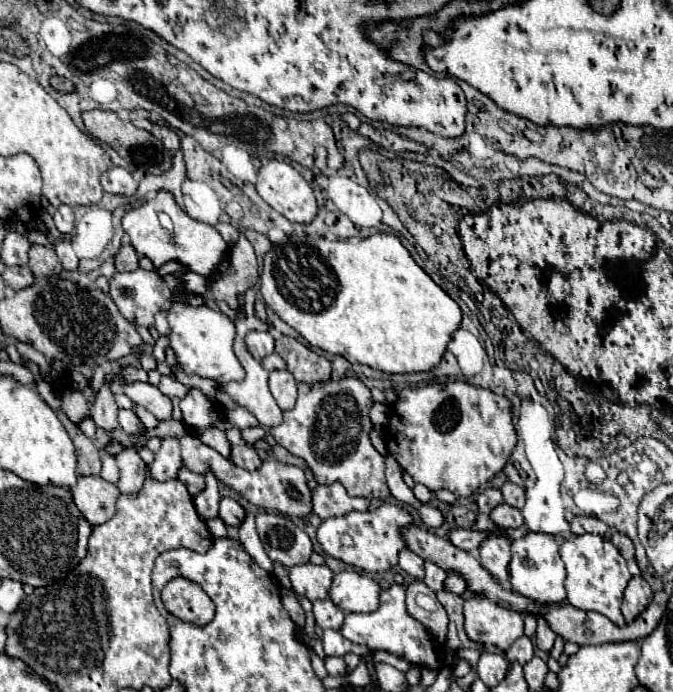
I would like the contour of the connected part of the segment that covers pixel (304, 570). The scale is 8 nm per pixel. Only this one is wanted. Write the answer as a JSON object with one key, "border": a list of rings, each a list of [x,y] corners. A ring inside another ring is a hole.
{"border":[[[296,565],[290,569],[290,583],[296,593],[308,597],[310,601],[326,599],[332,585],[332,571],[328,565]]]}

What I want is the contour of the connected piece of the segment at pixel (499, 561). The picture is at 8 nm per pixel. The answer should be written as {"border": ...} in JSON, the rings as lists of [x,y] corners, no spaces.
{"border":[[[490,533],[480,545],[480,563],[504,587],[508,587],[508,561],[510,561],[510,541],[506,537]]]}

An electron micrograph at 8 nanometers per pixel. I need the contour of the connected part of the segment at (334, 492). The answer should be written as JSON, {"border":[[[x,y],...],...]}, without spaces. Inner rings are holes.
{"border":[[[340,483],[318,485],[312,489],[312,511],[320,519],[340,517],[350,511],[366,511],[370,501],[366,497],[350,497]]]}

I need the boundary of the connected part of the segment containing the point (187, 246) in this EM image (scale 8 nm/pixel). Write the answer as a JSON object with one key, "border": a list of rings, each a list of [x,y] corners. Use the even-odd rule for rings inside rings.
{"border":[[[160,191],[148,203],[144,203],[136,209],[130,209],[122,217],[122,227],[130,235],[130,241],[136,249],[136,253],[142,257],[148,257],[154,263],[154,267],[162,267],[164,263],[176,259],[182,265],[186,265],[188,269],[208,277],[212,273],[212,269],[216,269],[216,265],[220,263],[220,257],[224,257],[224,253],[228,249],[226,241],[220,237],[220,233],[212,225],[206,225],[206,223],[200,223],[200,221],[188,217],[186,211],[182,211],[176,205],[172,193],[164,193],[164,191]],[[158,211],[166,211],[170,215],[170,219],[174,221],[172,233],[160,225]]]}

